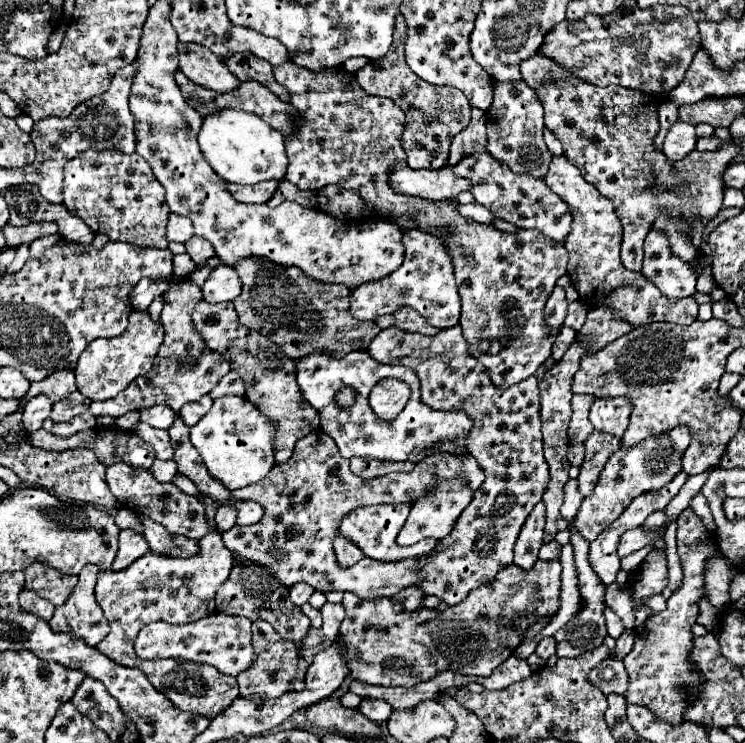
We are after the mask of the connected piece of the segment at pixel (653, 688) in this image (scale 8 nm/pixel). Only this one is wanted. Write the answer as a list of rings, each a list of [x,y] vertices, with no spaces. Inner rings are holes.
[[[686,508],[677,519],[677,551],[684,572],[682,586],[668,598],[666,610],[648,616],[644,628],[634,638],[630,654],[622,660],[628,672],[628,690],[624,694],[626,702],[640,704],[648,708],[656,718],[676,726],[684,724],[684,712],[692,698],[704,688],[704,676],[698,666],[690,660],[694,648],[692,624],[698,616],[698,600],[704,596],[704,558],[716,552],[714,536],[702,524],[702,520]]]

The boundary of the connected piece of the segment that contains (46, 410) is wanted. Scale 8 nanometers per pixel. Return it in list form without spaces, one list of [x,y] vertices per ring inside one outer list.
[[[46,396],[32,398],[24,408],[24,428],[28,432],[42,428],[42,422],[50,416],[50,412],[52,412],[52,404]]]

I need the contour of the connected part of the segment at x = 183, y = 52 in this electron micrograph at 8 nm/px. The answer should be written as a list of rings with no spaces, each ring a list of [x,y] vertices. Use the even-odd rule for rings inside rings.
[[[178,42],[178,58],[180,70],[200,86],[216,92],[230,92],[240,84],[240,80],[224,66],[224,62],[202,44]]]

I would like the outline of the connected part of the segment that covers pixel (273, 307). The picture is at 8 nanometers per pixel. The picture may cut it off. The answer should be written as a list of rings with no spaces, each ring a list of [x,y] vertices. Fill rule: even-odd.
[[[240,258],[234,264],[240,276],[242,292],[232,300],[240,324],[268,336],[288,358],[298,360],[316,350],[330,352],[338,358],[352,350],[366,350],[370,340],[382,330],[376,322],[356,320],[348,308],[348,288],[326,284],[306,276],[300,268],[280,266],[264,258]]]

